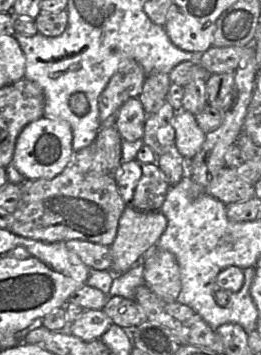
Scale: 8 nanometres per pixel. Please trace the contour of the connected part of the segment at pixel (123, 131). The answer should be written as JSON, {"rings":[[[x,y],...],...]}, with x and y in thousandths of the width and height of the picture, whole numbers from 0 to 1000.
{"rings":[[[502,276],[460,304],[441,358],[467,386],[490,400],[544,392],[559,338],[556,310],[529,276]]]}

